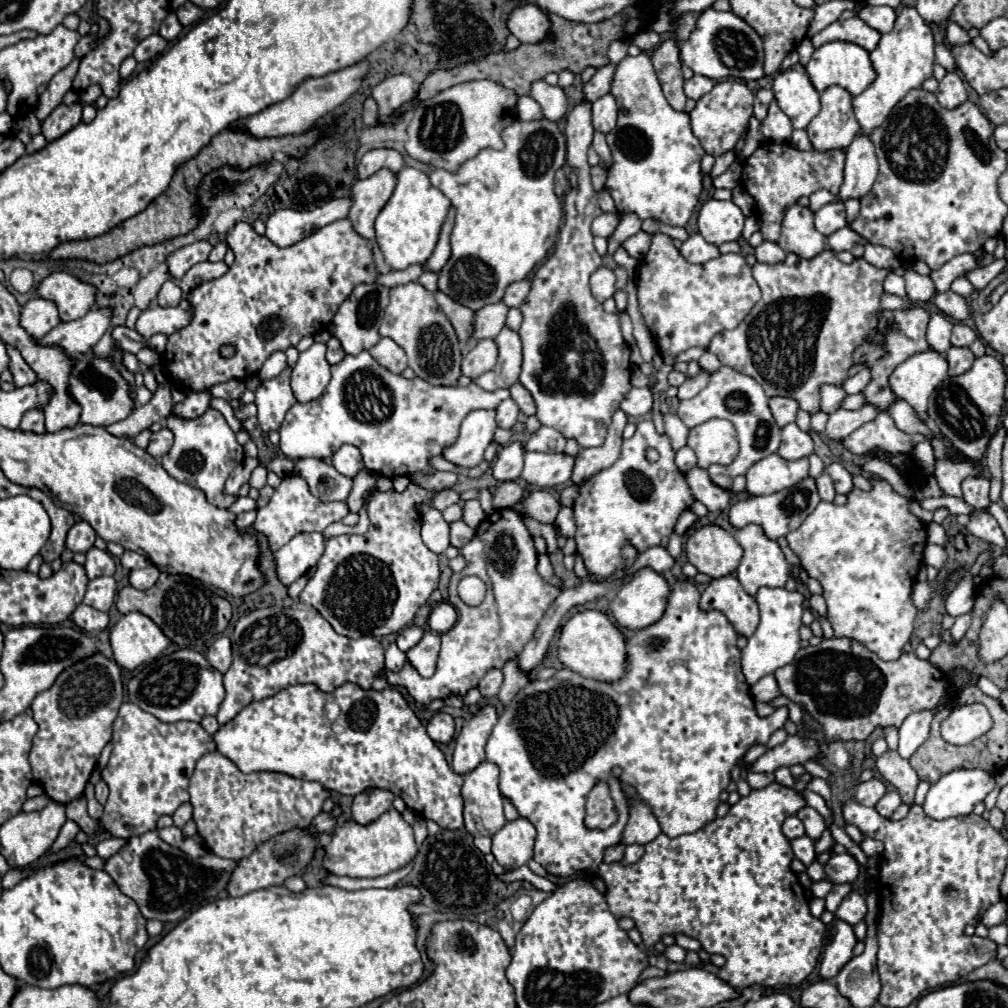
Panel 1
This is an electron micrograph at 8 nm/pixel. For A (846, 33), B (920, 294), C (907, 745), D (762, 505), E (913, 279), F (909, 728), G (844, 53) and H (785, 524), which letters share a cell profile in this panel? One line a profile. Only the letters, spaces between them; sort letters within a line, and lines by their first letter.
A
B E
C F
D H
G

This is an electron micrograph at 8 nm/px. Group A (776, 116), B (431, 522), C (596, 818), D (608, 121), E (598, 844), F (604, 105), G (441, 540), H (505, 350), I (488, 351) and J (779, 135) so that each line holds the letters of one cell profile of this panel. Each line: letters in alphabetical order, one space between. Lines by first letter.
A J
B G
C
D F
E
H
I

